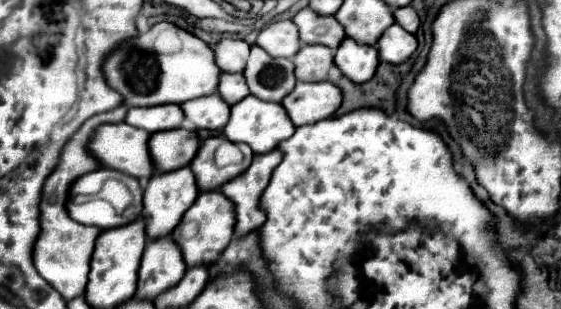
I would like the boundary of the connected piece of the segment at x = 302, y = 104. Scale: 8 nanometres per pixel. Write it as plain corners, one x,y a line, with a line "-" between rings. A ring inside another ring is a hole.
331,81
297,83
295,91
291,91
281,105
287,109
293,125
301,127
331,117
339,109
341,99
341,89

